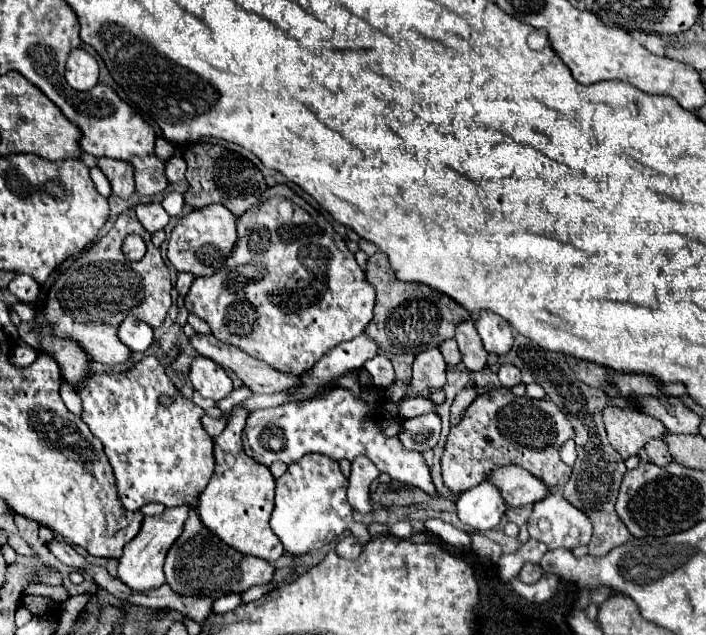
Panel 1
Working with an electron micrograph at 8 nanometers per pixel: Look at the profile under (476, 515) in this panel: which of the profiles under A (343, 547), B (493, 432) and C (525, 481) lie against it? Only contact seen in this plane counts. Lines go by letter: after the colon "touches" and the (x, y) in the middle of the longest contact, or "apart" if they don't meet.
A: apart
B: touches (472, 487)
C: touches (499, 490)

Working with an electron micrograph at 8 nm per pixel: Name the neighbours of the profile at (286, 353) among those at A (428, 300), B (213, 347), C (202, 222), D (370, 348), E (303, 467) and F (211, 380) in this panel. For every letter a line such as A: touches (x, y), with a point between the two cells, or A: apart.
A: touches (375, 298)
B: touches (253, 356)
C: touches (228, 254)
D: touches (330, 349)
E: apart
F: apart

